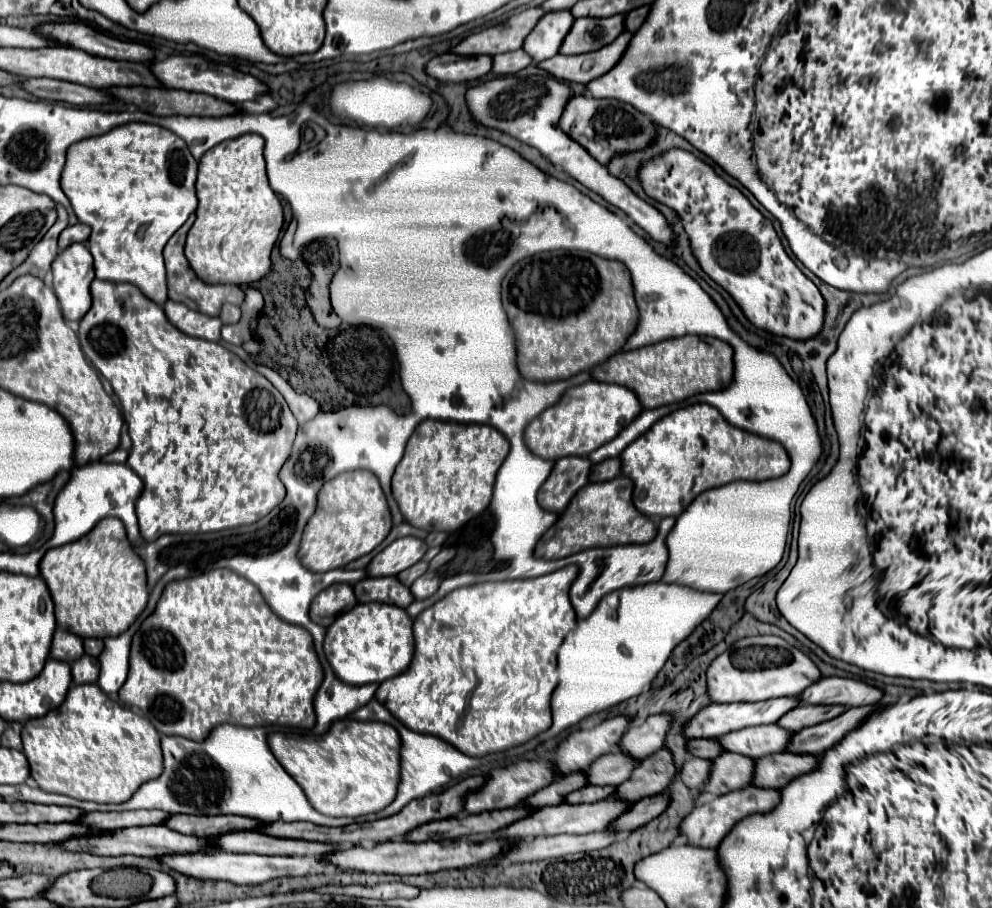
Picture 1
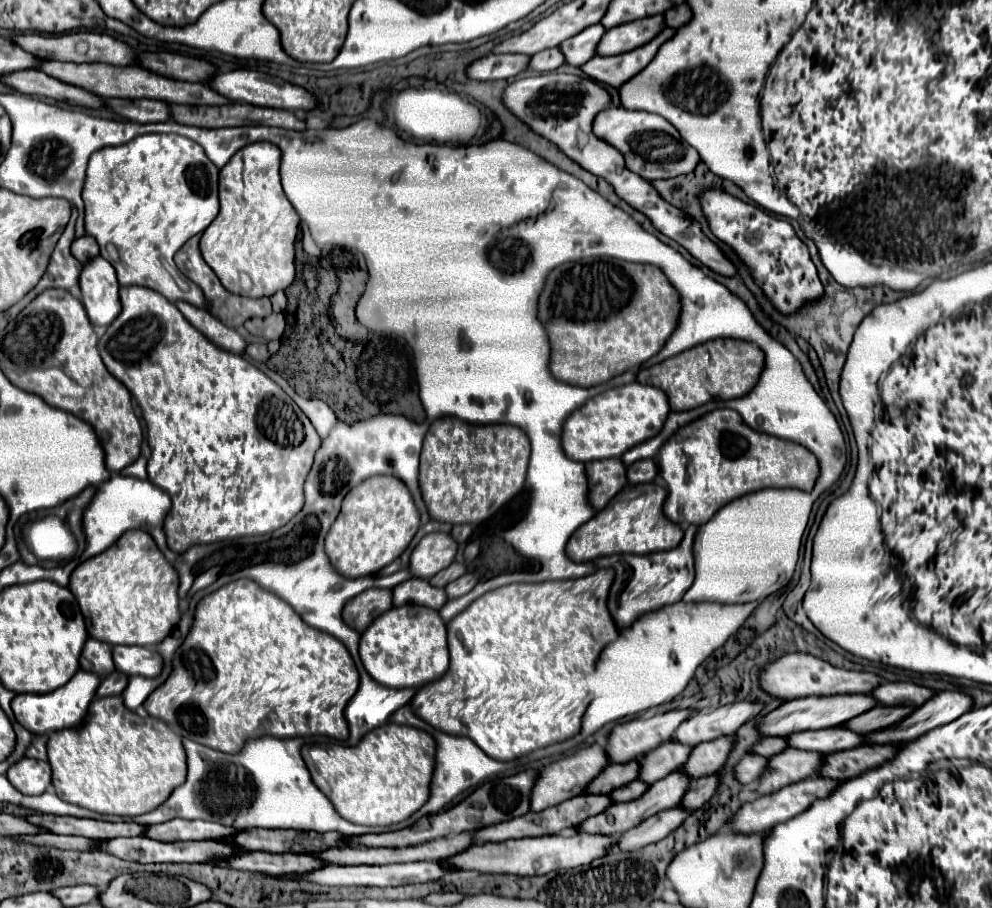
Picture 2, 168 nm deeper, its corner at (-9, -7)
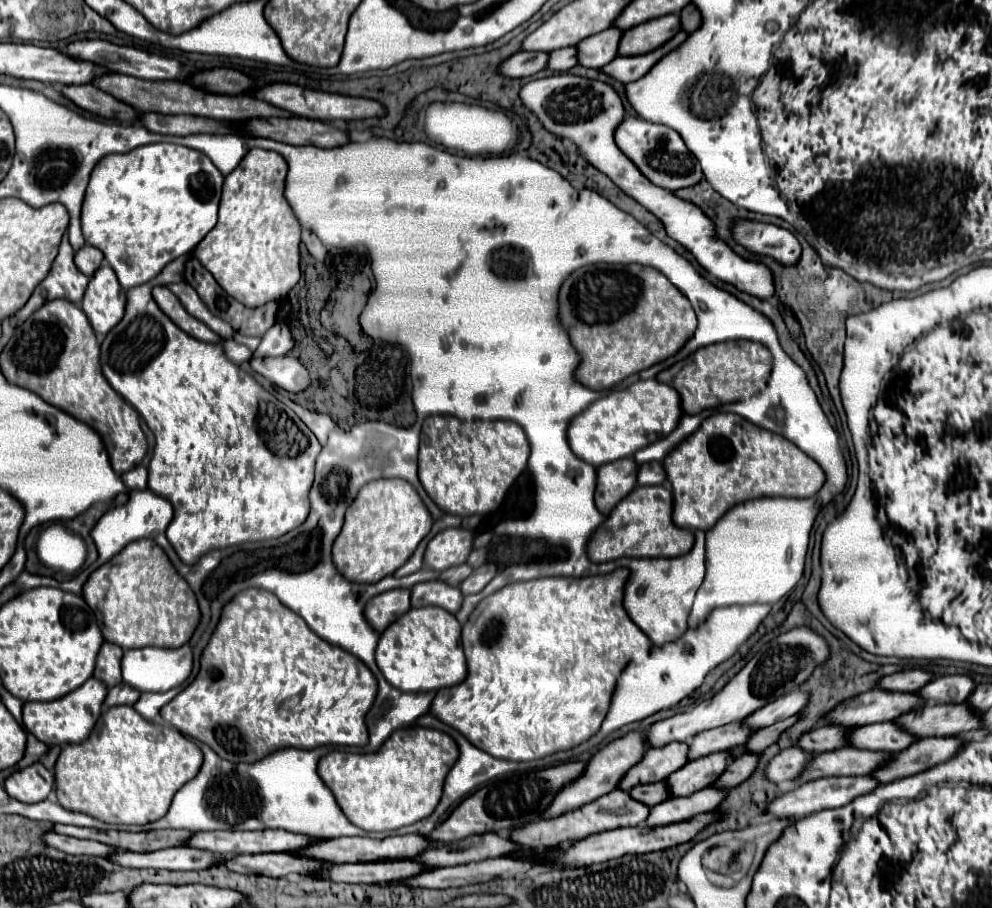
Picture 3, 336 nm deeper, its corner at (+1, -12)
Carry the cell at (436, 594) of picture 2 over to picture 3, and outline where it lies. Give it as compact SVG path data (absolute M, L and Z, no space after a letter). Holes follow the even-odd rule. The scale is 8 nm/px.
M426 581L412 587L412 607L436 605L450 613L460 611L464 595L458 587L450 587L446 581Z

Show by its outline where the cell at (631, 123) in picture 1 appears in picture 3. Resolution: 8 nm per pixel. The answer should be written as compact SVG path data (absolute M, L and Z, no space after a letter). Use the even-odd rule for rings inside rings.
M628 117L624 123L616 129L616 143L622 149L626 157L630 157L638 169L658 187L664 187L668 191L678 191L684 187L692 187L702 181L702 169L700 163L694 159L694 155L684 145L682 137L674 133L666 125L654 125L644 119Z

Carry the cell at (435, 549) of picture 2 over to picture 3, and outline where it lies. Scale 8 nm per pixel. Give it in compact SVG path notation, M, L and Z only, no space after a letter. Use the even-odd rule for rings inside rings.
M450 527L438 533L428 543L424 565L434 571L444 571L454 565L462 565L472 553L472 543L474 543L474 531L468 531L462 527L456 527L456 529Z

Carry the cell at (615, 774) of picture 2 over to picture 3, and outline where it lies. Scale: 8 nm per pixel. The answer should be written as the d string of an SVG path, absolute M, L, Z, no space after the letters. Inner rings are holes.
M668 743L666 747L652 747L644 755L644 759L626 773L626 777L620 781L620 789L630 791L630 787L642 783L664 781L668 775L684 767L688 761L690 759L686 743Z

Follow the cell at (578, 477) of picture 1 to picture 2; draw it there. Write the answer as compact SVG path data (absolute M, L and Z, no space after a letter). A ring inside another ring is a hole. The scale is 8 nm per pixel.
M620 458L586 462L586 478L588 502L594 510L602 510L626 484L626 468Z

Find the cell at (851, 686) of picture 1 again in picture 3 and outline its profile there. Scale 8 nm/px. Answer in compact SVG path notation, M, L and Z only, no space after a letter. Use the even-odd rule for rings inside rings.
M948 675L930 681L918 691L918 695L928 703L962 703L970 697L976 683L968 675Z

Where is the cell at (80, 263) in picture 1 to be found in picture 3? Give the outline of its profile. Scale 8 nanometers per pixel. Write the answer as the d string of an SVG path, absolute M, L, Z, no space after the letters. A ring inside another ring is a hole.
M102 265L88 283L84 295L84 313L88 315L96 333L106 335L124 317L126 293L120 287L110 265Z

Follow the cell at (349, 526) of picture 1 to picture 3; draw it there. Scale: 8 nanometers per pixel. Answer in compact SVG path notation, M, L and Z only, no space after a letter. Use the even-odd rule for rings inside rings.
M376 479L364 485L346 511L342 533L334 541L334 563L354 583L378 583L392 575L430 533L432 515L416 489L404 479Z

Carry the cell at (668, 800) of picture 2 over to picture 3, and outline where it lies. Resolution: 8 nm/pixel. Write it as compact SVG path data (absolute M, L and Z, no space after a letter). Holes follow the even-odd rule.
M720 751L720 753L712 753L706 757L688 761L686 767L674 771L674 775L666 779L666 783L670 785L672 797L692 795L694 791L700 791L712 785L718 779L718 775L722 775L722 771L732 759L734 757L728 751Z

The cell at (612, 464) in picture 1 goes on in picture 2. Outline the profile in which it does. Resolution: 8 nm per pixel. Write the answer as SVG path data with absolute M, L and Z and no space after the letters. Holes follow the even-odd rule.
M640 460L640 462L634 462L628 466L628 482L648 482L648 480L654 480L658 474L658 468L656 468L656 462L654 460Z

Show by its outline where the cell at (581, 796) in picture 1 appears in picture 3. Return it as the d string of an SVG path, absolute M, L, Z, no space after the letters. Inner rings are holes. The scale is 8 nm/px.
M666 781L662 783L648 783L648 785L638 785L634 789L630 789L630 795L634 795L636 801L644 803L644 805L658 805L666 799L670 799L670 791Z

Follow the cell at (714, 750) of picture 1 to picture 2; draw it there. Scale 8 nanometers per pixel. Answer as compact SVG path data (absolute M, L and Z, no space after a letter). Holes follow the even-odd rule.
M762 738L762 740L758 740L758 742L750 748L750 752L768 758L770 754L778 754L778 752L782 752L784 746L786 746L786 744L784 744L780 738Z

